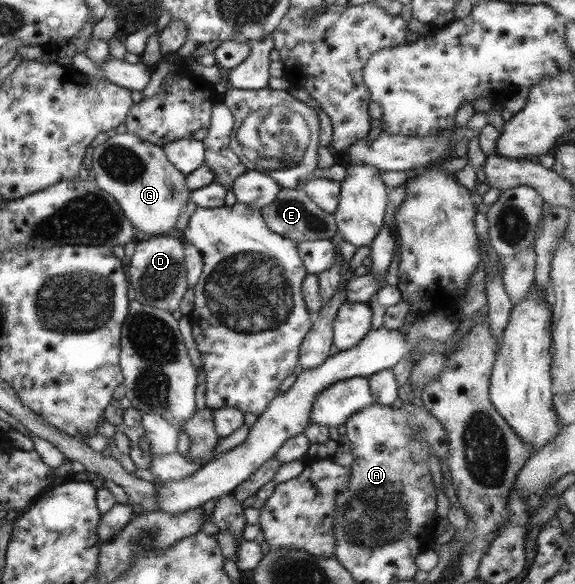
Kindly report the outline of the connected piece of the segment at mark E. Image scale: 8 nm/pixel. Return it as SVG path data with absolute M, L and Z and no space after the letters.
M281 188L268 205L259 208L259 212L263 224L272 233L292 241L329 240L337 233L333 213L322 211L300 188Z

